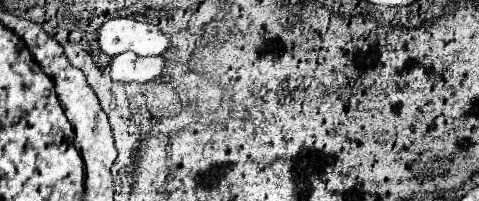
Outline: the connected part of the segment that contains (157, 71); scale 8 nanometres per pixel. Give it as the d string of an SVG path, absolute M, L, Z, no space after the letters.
M123 52L111 60L111 78L119 82L151 82L161 76L165 68L163 56L137 56L133 52Z

